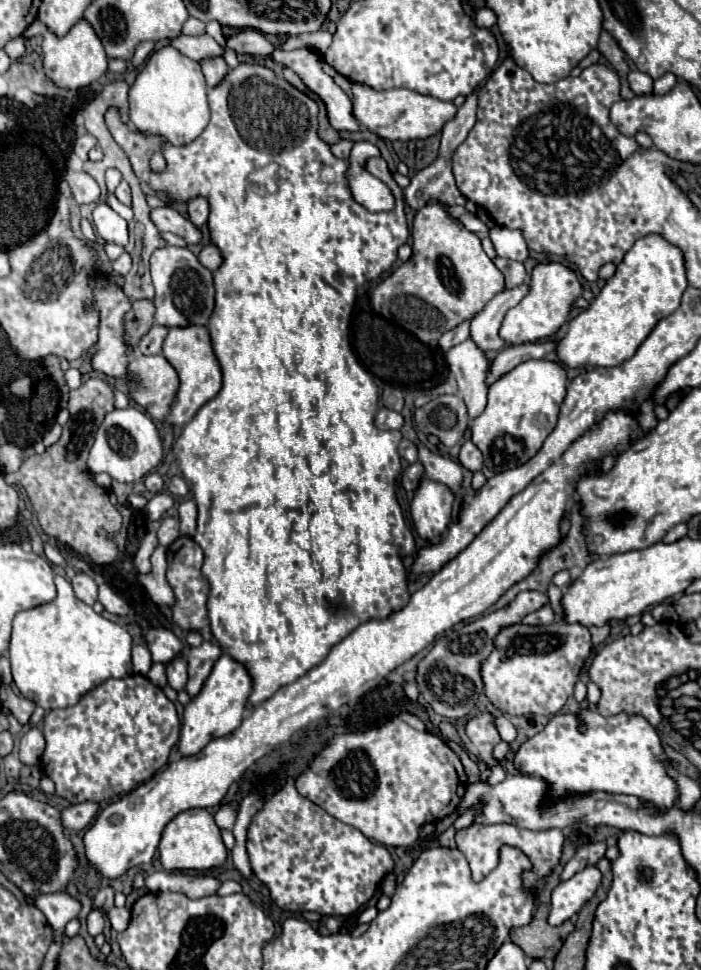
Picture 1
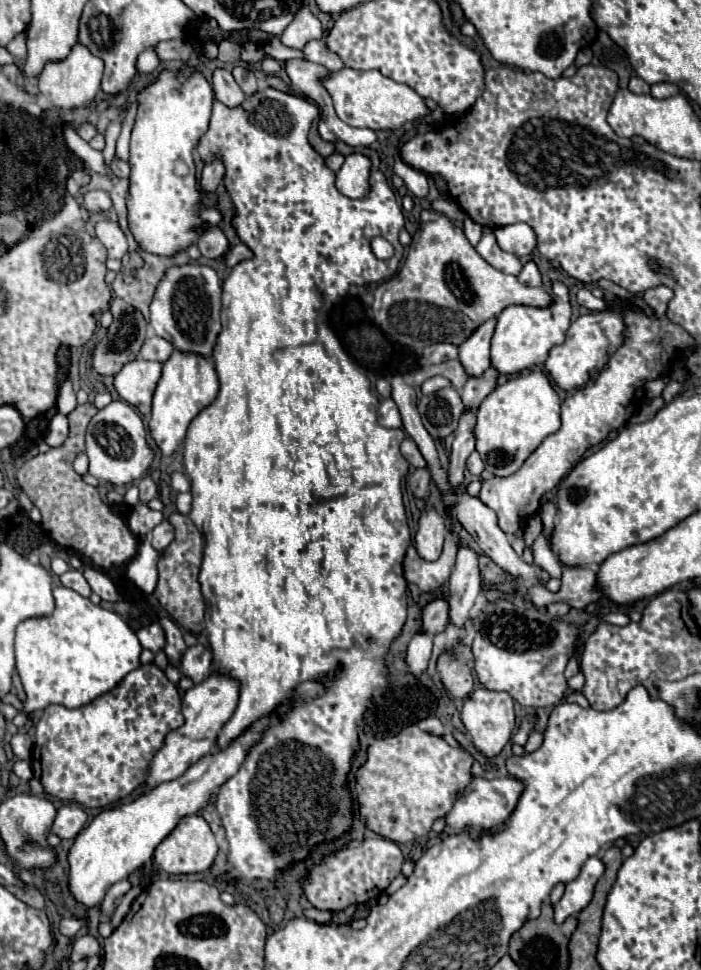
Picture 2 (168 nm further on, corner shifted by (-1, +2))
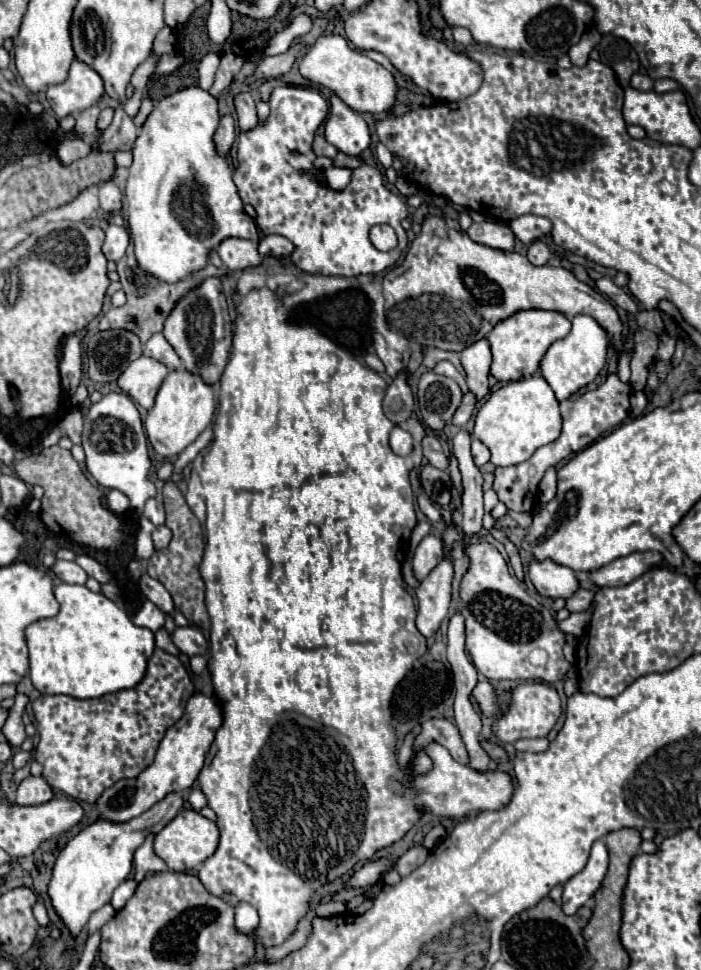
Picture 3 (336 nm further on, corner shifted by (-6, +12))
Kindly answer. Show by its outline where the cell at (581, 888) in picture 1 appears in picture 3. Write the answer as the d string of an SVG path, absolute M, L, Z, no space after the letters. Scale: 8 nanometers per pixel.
M596 840L592 846L586 868L582 872L578 872L576 876L572 876L564 884L562 910L568 916L574 916L578 912L578 908L584 906L586 900L596 894L606 870L608 870L608 850L606 850L606 844L602 840Z

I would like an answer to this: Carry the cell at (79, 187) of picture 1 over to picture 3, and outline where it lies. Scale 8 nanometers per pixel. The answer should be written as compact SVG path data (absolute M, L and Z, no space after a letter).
M106 182L104 186L100 186L100 206L108 214L120 212L122 210L122 190L112 182Z

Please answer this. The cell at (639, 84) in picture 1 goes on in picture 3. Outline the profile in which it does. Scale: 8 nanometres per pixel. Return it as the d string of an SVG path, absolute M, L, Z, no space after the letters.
M634 74L632 80L630 80L630 86L636 88L636 90L652 90L654 82L648 74Z

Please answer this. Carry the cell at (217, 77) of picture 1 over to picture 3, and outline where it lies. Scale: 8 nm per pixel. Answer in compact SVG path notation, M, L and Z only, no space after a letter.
M238 94L236 96L236 114L238 114L238 126L240 130L252 130L258 124L256 118L256 104L250 94Z

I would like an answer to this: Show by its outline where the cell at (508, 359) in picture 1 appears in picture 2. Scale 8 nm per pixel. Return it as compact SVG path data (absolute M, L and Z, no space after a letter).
M493 366L489 370L485 370L481 376L471 376L461 392L465 406L477 408L485 400L485 396L495 390L497 378L499 378L499 372Z

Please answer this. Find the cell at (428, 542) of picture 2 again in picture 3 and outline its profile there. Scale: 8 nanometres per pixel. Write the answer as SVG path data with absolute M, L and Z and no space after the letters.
M426 536L416 552L414 552L414 558L412 558L412 572L414 572L414 578L418 582L422 582L434 568L436 564L440 564L440 560L444 558L444 546L442 546L442 540L440 536Z

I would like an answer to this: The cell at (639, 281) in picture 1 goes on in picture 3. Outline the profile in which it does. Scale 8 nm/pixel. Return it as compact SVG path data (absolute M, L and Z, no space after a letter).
M574 316L572 318L572 330L568 336L556 340L548 352L544 354L540 362L540 374L542 378L550 384L550 388L556 394L556 400L566 400L586 384L594 382L598 372L602 370L606 362L606 352L608 352L608 334L606 330L590 316Z

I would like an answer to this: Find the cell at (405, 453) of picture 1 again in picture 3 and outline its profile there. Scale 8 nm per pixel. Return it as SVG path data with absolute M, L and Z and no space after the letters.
M426 436L424 442L422 442L422 448L424 448L424 456L428 458L428 462L430 462L434 468L448 470L450 458L444 454L440 442L438 442L434 436Z

